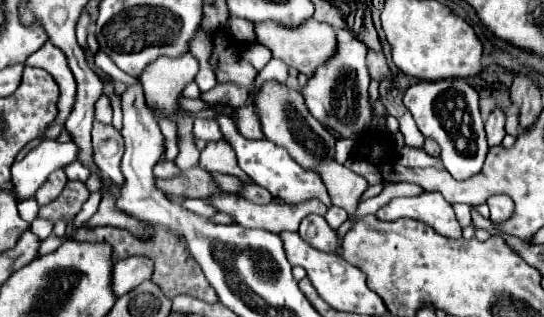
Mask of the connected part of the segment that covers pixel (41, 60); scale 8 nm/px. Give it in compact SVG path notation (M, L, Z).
M45 41L41 49L37 49L33 55L29 55L25 65L41 67L41 69L45 69L45 71L49 71L53 75L53 79L57 81L57 85L61 89L61 97L59 97L59 103L57 103L57 109L59 109L57 121L65 123L67 117L69 117L69 111L73 107L75 79L73 79L73 73L68 67L63 51L57 49L53 43Z

